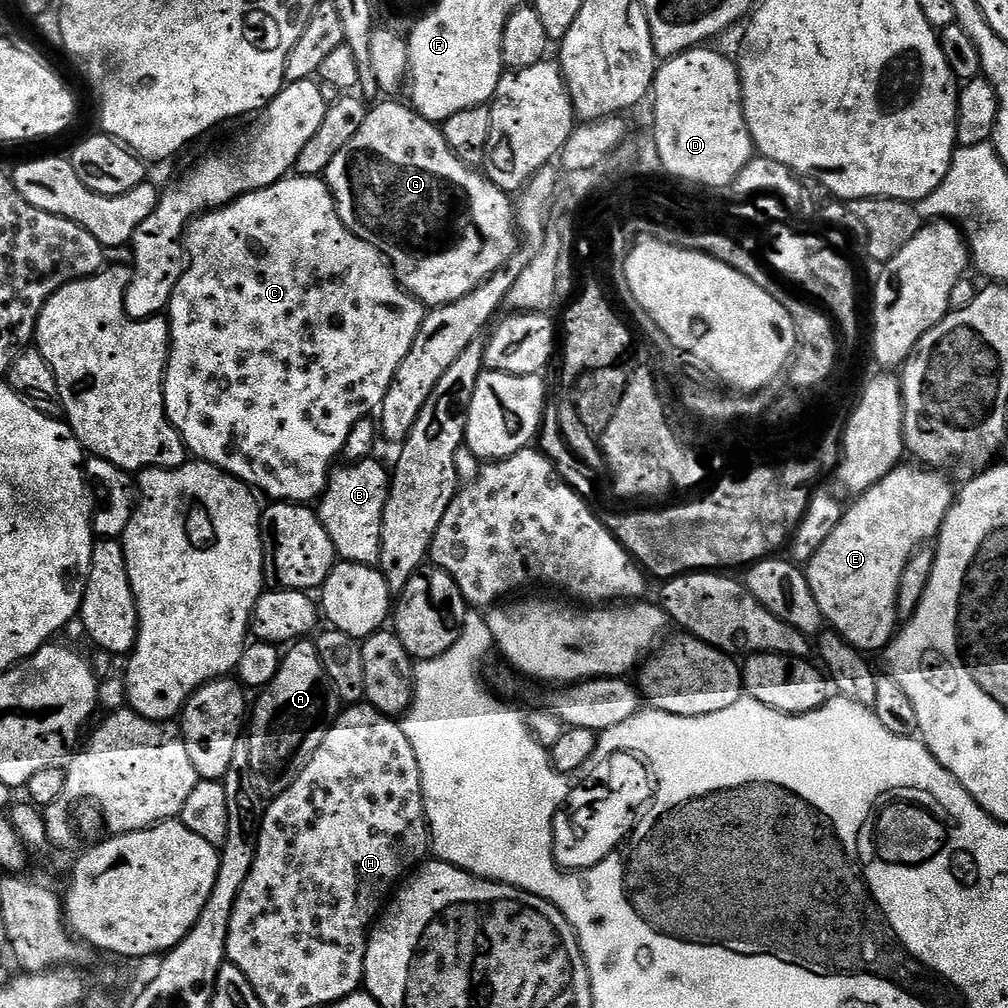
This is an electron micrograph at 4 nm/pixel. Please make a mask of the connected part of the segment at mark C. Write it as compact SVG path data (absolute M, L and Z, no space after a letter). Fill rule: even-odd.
M289 174L276 184L271 184L262 190L251 192L245 196L239 196L237 200L231 200L222 208L214 208L211 212L205 212L204 215L197 216L188 226L184 238L184 247L186 249L186 267L182 278L178 282L178 286L174 286L174 294L170 298L166 309L168 333L172 335L172 342L168 349L168 368L164 372L164 405L166 406L169 422L174 426L174 430L178 430L178 434L184 439L184 447L188 449L195 459L204 460L207 464L218 466L224 472L227 472L229 476L238 478L253 490L259 490L261 493L264 491L269 496L267 498L269 501L302 504L305 506L319 501L320 497L324 494L324 489L328 487L328 477L337 463L337 461L335 462L336 458L338 460L337 454L340 454L346 446L350 430L353 430L354 426L362 421L362 419L371 417L379 409L380 404L386 398L386 394L394 382L394 374L398 374L398 366L402 366L402 358L406 358L406 354L410 354L410 346L414 346L414 338L418 334L418 330L422 326L426 315L425 305L421 304L412 293L404 290L404 287L402 287L392 272L388 261L385 260L384 256L370 241L358 238L344 225L336 209L336 200L332 196L331 188L328 187L327 179L318 176ZM292 436L309 436L312 441L309 442L308 448L312 452L292 452Z

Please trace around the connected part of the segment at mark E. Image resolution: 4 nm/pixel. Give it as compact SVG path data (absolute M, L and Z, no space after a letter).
M901 466L894 469L869 492L855 497L851 501L852 505L847 505L838 526L834 526L834 534L830 534L826 542L822 542L818 554L814 554L814 558L806 565L810 590L831 631L865 654L876 651L879 653L892 643L892 638L898 631L896 599L902 570L906 570L906 562L910 562L917 548L925 547L940 535L942 522L954 503L954 488L952 492L948 485L951 483L941 473L923 466L912 467L916 468Z

